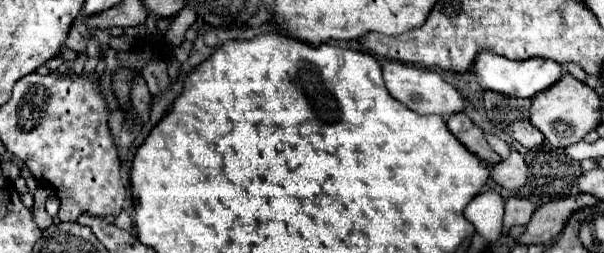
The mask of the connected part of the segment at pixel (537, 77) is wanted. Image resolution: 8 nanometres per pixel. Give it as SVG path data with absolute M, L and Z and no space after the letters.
M482 49L472 65L472 71L478 77L482 89L490 89L510 97L534 97L536 93L548 89L562 77L562 67L550 59L528 59L528 61L510 61L502 55L496 55L490 49Z

